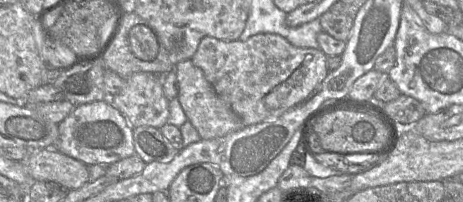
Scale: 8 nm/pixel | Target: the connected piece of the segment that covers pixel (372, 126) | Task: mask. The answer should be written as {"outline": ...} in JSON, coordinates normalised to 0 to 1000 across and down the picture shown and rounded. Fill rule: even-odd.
{"outline":[[[726,545],[685,584],[674,634],[698,733],[726,752],[788,752],[825,743],[842,708],[842,658],[827,599],[803,554]]]}

